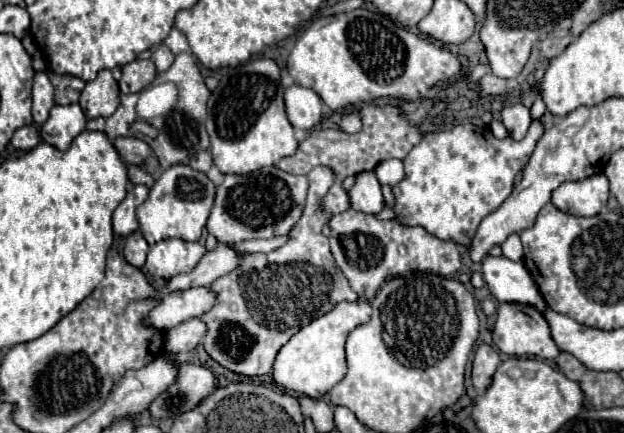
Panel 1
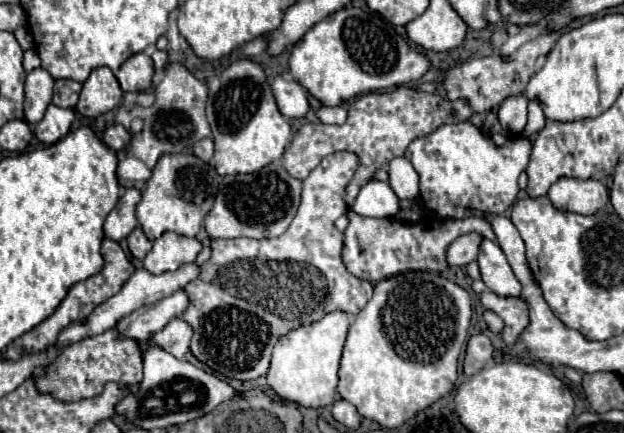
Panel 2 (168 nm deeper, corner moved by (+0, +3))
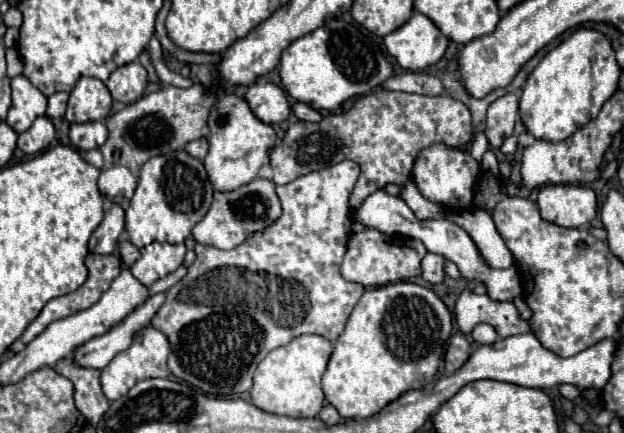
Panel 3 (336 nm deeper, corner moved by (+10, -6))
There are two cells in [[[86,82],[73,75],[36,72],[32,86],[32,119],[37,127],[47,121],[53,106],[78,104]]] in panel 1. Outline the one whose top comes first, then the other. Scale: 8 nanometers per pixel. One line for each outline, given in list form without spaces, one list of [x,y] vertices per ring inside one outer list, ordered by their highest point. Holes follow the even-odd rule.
[[[36,72],[32,86],[32,119],[37,127],[47,121],[51,108],[55,106],[54,88],[48,72]]]
[[[48,72],[48,77],[54,88],[54,101],[57,105],[78,104],[81,91],[86,82],[73,75],[61,75]]]

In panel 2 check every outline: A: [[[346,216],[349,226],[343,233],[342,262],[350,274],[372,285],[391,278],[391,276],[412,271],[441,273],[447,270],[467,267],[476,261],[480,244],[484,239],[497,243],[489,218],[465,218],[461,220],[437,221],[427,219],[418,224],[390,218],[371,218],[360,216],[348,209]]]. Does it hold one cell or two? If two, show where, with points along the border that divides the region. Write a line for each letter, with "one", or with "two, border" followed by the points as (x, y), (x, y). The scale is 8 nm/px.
A: two, border (484, 238), (477, 231), (459, 235), (447, 247), (446, 252), (447, 262), (453, 268)

